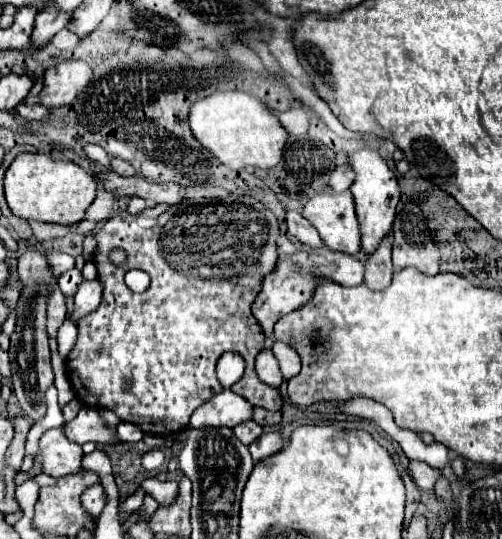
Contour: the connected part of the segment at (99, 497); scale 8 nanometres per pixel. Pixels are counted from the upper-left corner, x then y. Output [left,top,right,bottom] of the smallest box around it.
[83,485,105,517]

